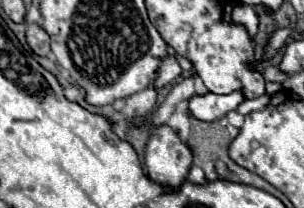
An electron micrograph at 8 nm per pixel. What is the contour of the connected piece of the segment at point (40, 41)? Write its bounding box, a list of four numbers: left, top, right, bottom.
[27,24,51,56]

